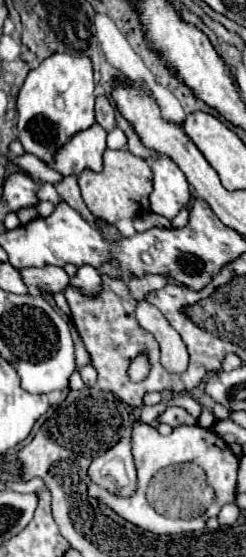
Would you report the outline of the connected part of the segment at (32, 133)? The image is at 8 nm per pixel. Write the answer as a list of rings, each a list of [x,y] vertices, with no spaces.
[[[53,54],[33,68],[17,96],[17,140],[23,144],[23,150],[51,164],[63,144],[95,124],[93,88],[93,68],[87,56]]]

